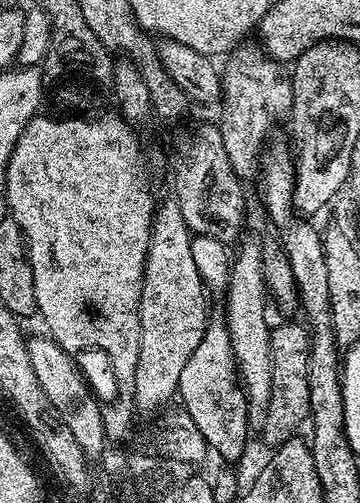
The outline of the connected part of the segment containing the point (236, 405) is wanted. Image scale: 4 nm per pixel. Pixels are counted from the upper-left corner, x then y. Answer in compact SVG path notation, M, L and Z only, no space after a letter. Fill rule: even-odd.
M212 317L208 321L201 342L181 372L177 394L182 400L182 407L193 418L195 426L214 453L225 452L229 460L242 456L247 444L247 432L251 430L247 396L236 369L230 332L224 317Z

